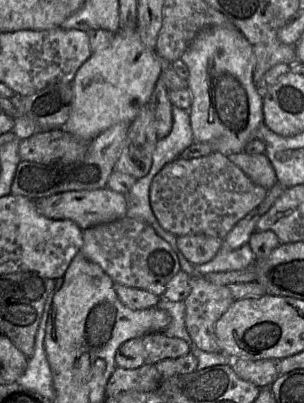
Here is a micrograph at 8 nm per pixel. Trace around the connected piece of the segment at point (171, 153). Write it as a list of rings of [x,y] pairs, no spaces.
[[[173,105],[173,126],[169,135],[158,139],[153,152],[152,173],[156,176],[169,162],[178,159],[181,152],[189,147],[195,140],[190,125],[190,115]]]

